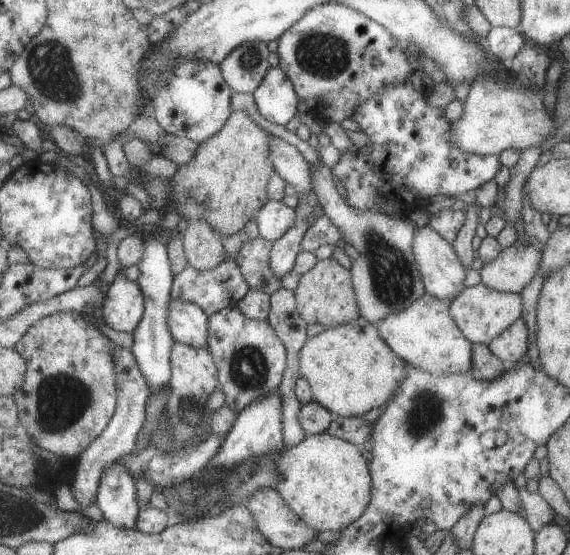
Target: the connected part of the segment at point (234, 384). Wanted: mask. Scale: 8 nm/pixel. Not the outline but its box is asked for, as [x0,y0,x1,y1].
[207,307,285,411]

